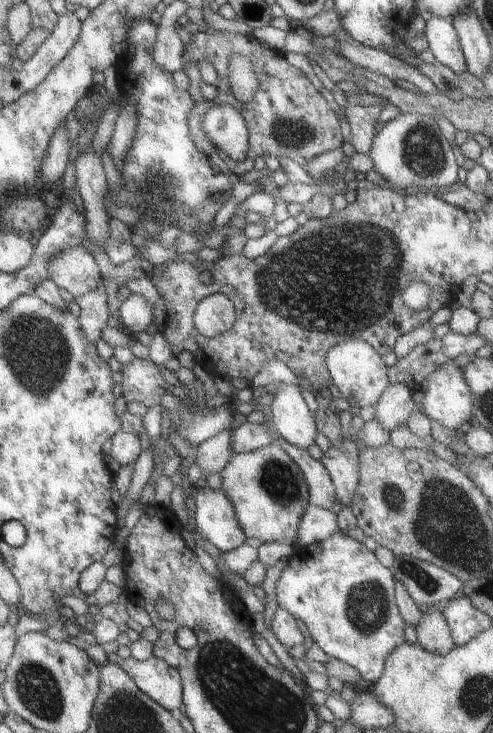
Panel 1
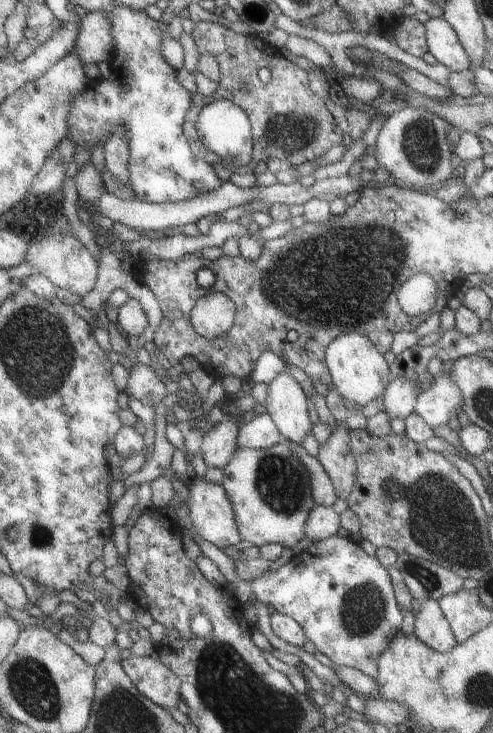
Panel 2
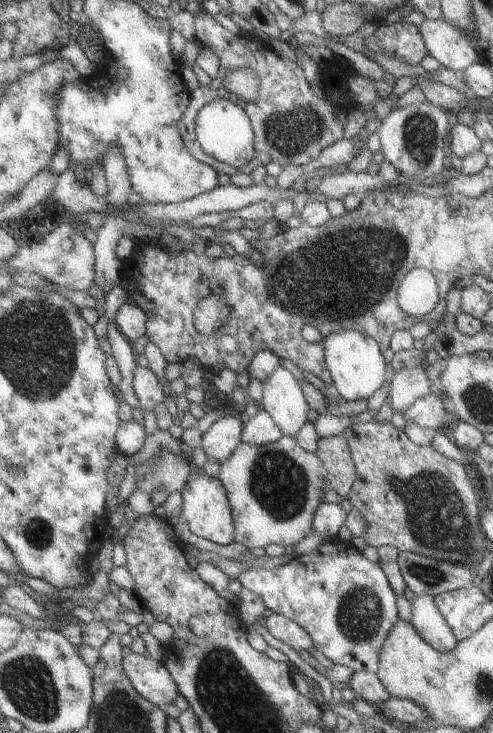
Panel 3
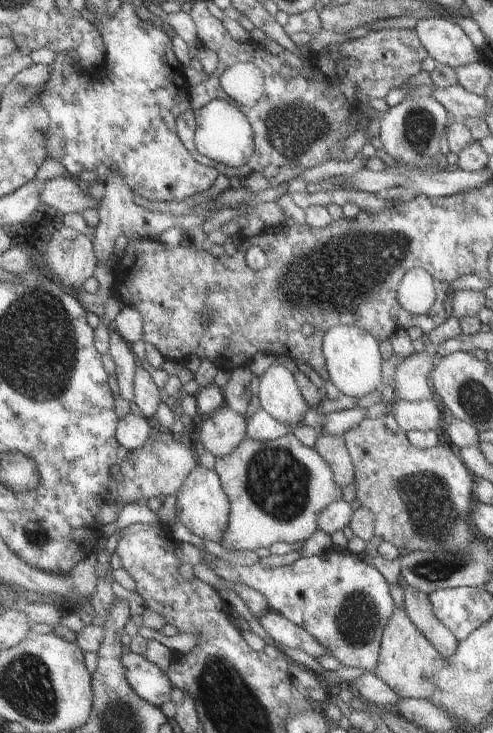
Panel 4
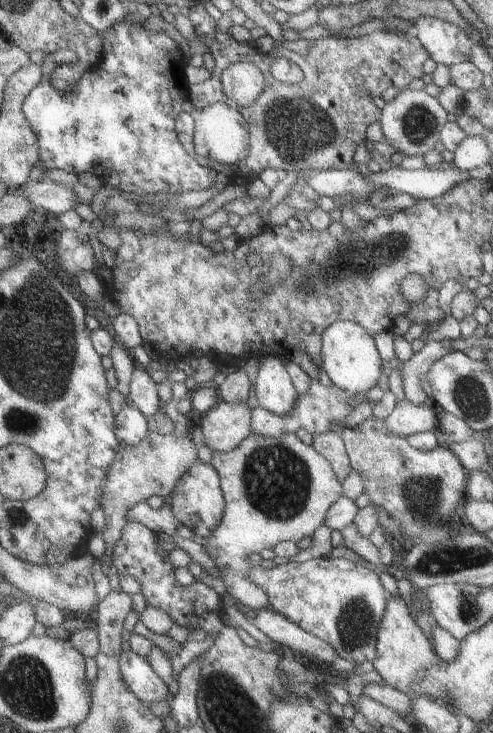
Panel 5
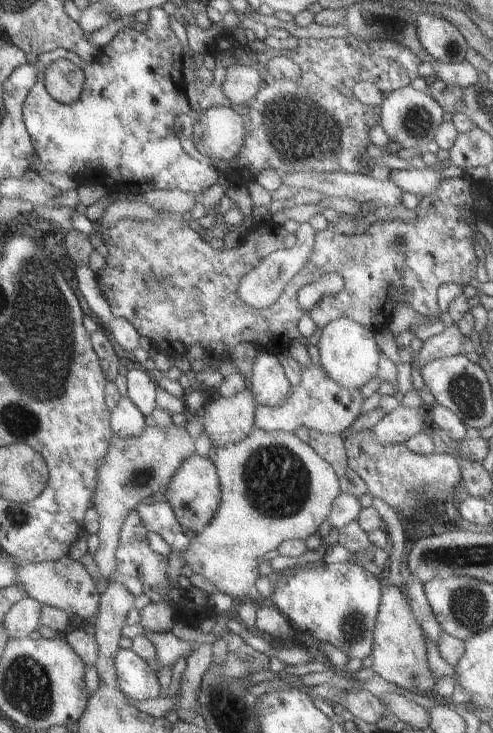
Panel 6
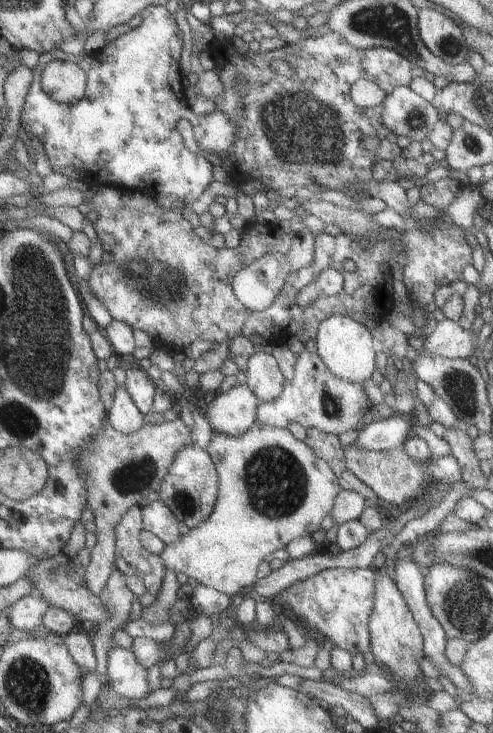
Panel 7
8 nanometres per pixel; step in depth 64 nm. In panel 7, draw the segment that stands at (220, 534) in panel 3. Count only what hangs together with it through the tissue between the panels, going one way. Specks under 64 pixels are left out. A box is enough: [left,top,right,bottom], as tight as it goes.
[157,444,220,528]

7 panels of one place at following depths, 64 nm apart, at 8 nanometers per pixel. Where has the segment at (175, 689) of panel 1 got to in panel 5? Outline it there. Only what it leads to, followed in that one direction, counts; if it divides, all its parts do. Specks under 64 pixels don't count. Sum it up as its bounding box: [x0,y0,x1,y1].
[120,650,170,702]

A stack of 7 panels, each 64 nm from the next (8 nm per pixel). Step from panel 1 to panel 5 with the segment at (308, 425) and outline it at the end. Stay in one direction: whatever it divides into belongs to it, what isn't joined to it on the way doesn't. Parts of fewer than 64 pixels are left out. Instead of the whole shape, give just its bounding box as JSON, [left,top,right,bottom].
[253,354,297,415]

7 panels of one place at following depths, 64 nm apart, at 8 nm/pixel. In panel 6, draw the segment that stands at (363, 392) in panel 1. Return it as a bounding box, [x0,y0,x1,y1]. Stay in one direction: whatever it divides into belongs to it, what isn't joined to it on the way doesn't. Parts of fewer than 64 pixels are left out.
[315,317,379,389]

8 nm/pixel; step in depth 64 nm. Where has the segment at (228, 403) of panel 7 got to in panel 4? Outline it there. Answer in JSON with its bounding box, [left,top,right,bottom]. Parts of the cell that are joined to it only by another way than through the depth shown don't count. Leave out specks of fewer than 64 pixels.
[199,404,247,458]

